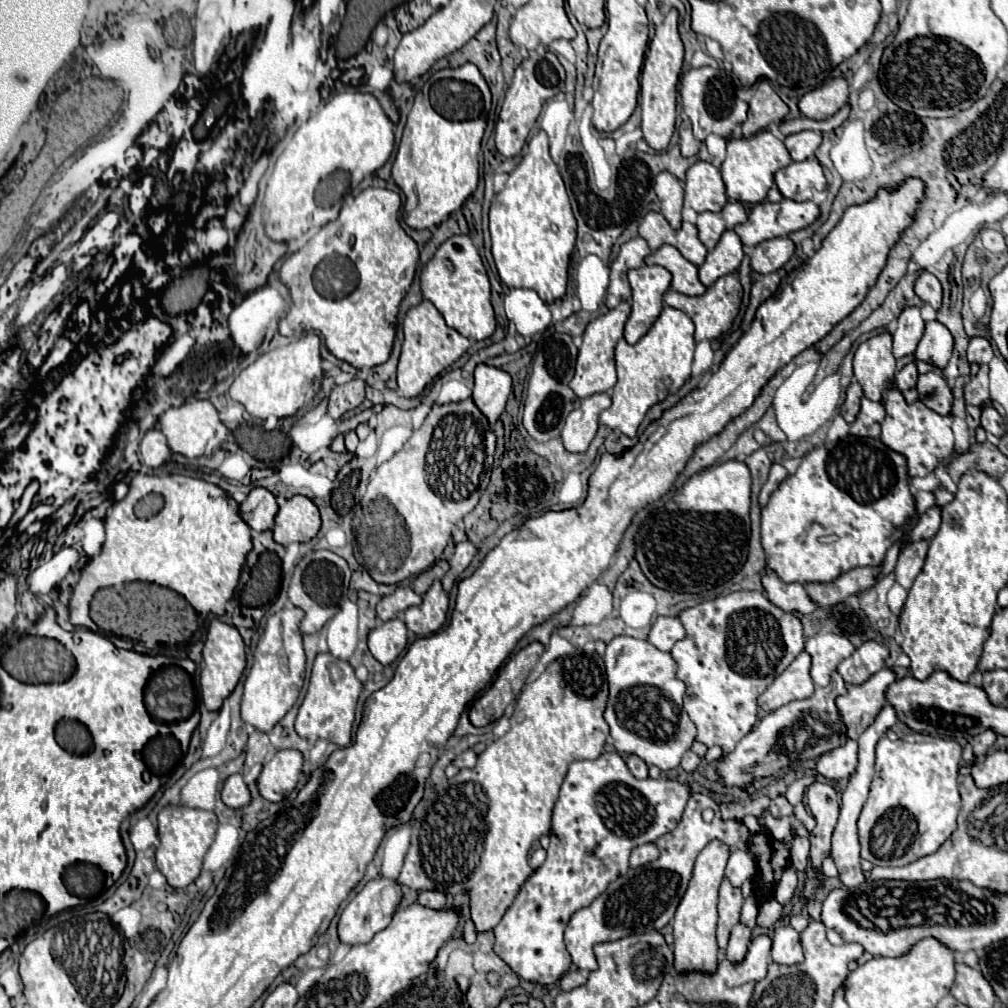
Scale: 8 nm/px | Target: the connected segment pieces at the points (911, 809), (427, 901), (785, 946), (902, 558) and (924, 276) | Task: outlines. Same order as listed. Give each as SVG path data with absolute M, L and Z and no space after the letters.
M903 734L895 742L883 736L877 744L877 764L869 798L859 818L861 858L875 866L905 866L933 854L957 828L961 796L957 776L961 744L927 734Z
M421 892L419 904L427 906L427 908L443 910L445 908L445 894L443 892Z
M790 925L778 926L773 930L771 956L779 964L797 964L803 960L800 934Z
M919 540L919 542L913 542L907 548L903 548L903 552L899 554L899 560L897 560L897 566L895 566L895 580L905 590L911 588L917 574L921 572L925 556L927 556L927 548L929 548L929 542Z
M919 270L919 276L917 276L917 280L915 280L915 294L917 294L923 302L927 302L927 304L931 304L935 310L939 310L941 298L943 298L943 288L941 288L939 280L937 280L931 272Z

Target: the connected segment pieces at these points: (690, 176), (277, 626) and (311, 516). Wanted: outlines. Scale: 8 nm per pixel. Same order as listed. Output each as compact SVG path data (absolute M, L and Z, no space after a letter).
M695 162L685 178L685 208L701 212L719 212L727 204L725 184L719 168L711 162Z
M283 608L267 620L265 632L255 650L255 664L247 674L241 718L261 732L271 732L273 726L291 710L303 688L305 674L305 650L299 632L299 622L305 612L301 608Z
M307 496L289 498L275 516L273 538L287 546L291 542L309 542L321 528L319 510Z

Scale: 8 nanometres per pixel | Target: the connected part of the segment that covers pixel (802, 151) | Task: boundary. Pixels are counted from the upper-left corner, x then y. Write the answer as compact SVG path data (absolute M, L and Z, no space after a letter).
M803 130L785 138L785 146L793 160L813 158L815 150L821 146L821 134L813 130Z

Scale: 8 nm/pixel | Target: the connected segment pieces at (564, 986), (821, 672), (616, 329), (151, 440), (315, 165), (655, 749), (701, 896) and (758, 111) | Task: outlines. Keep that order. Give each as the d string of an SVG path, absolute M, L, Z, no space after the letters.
M571 970L571 972L567 972L567 974L559 980L559 986L561 986L561 990L573 990L573 988L585 984L585 982L587 982L587 974L585 974L585 972Z
M819 632L807 640L805 650L813 658L811 676L815 686L827 686L831 680L831 672L841 660L853 654L855 646L845 636L833 632Z
M621 302L617 308L609 310L607 314L595 318L589 322L585 334L583 334L583 344L579 348L577 356L577 368L575 376L571 380L571 390L579 398L587 398L599 392L607 392L609 388L615 386L617 382L617 372L615 372L615 344L623 338L623 326L631 314L631 306L627 302Z
M149 430L139 446L141 462L149 468L159 468L164 465L171 456L171 448L167 446L167 440L161 430Z
M335 94L303 128L297 130L271 170L265 190L267 236L275 242L289 242L299 238L311 226L319 228L333 220L321 218L321 208L315 204L313 194L319 180L341 168L351 172L353 186L357 186L365 176L373 174L389 160L395 148L394 138L393 122L385 116L373 94Z
M617 636L607 644L603 660L609 682L605 720L617 752L637 754L643 762L655 764L661 770L677 768L681 756L695 740L695 724L683 710L685 684L675 676L673 656L657 650L647 640Z
M713 840L709 842L697 856L693 876L689 880L687 892L683 900L677 906L675 918L673 918L673 952L675 952L675 970L677 972L687 972L687 970L703 970L703 972L713 972L717 968L717 940L715 940L715 930L717 930L717 890L721 880L725 878L725 864L729 860L731 852L727 844Z
M761 80L757 86L755 96L749 100L749 122L763 130L773 122L781 122L789 114L787 104L775 94L771 84L767 80Z

